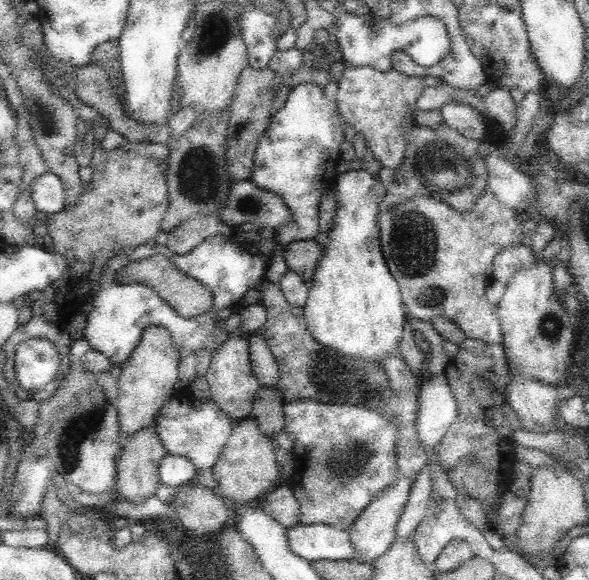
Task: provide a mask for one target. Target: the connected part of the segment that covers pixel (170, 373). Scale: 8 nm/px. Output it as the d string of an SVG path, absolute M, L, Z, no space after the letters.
M149 326L143 330L137 347L117 369L115 406L121 438L127 439L129 434L135 434L145 427L155 427L157 412L177 393L173 385L178 381L180 361L181 354L166 327Z

